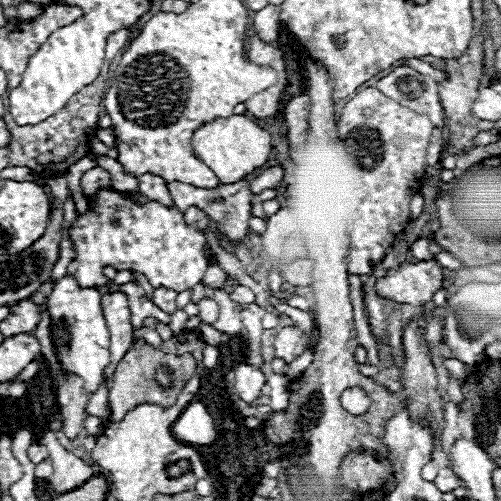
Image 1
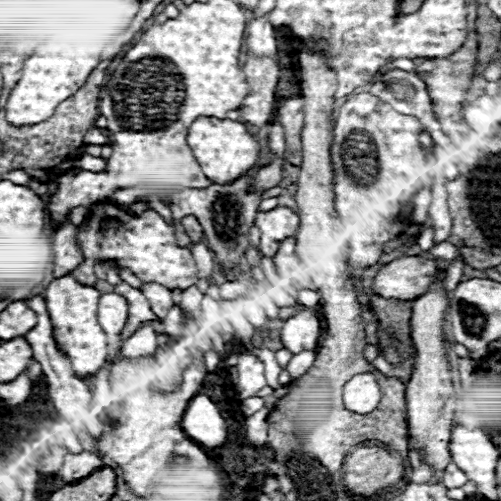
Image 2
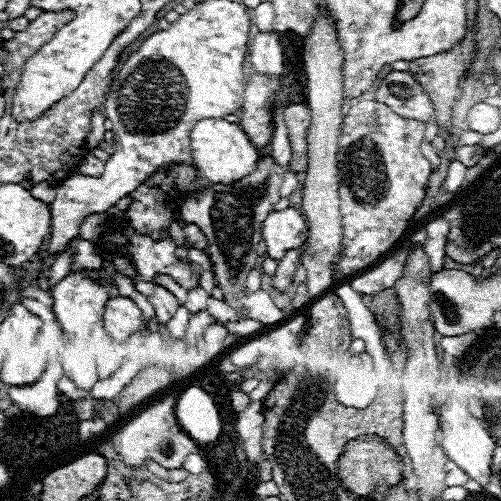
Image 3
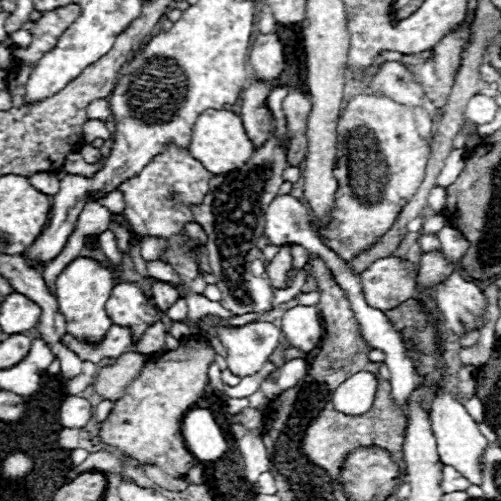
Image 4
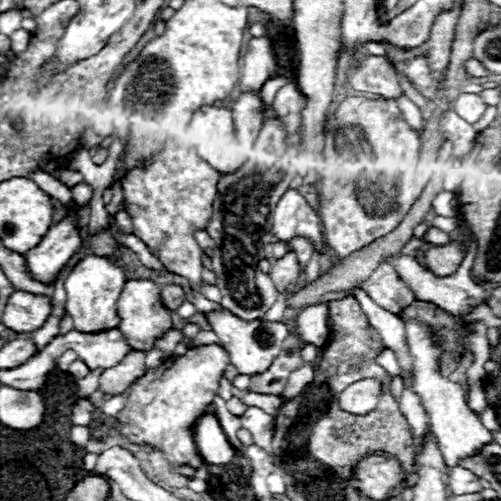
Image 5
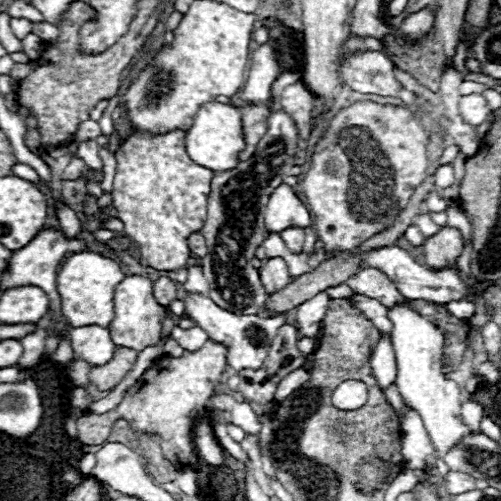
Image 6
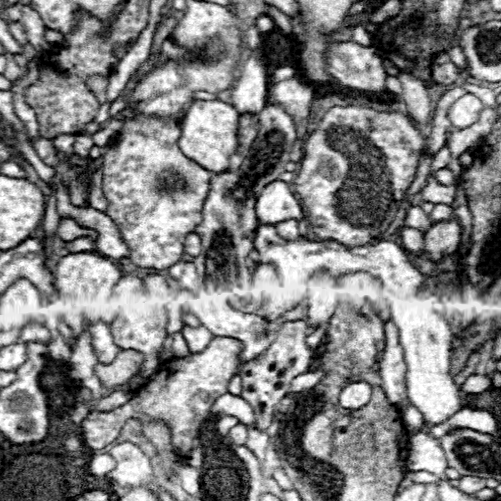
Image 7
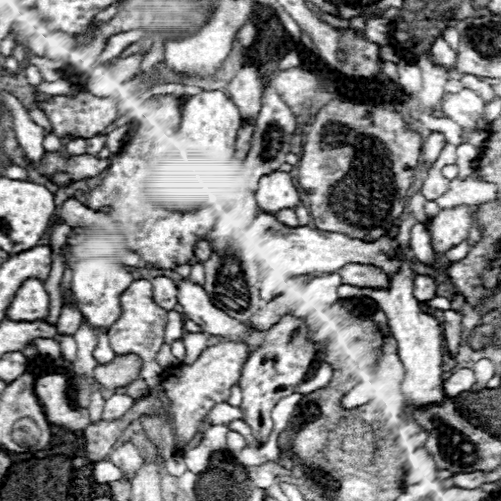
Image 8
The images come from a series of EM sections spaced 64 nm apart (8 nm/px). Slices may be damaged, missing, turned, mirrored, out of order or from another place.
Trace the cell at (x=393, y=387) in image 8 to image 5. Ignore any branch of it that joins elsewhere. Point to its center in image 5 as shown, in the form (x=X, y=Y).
(x=387, y=360)

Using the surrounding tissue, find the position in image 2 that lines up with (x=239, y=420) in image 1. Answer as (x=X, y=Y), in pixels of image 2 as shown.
(x=244, y=416)

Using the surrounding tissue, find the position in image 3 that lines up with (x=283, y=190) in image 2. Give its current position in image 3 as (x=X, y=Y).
(x=288, y=197)

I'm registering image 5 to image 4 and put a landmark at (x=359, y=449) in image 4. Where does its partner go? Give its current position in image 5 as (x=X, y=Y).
(x=366, y=451)

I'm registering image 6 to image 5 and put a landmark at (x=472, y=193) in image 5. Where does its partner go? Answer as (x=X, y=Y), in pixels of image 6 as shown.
(x=464, y=193)

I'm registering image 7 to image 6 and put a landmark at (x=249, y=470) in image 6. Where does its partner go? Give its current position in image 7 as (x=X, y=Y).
(x=254, y=470)

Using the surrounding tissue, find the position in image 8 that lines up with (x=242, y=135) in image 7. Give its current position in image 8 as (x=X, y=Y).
(x=243, y=130)

